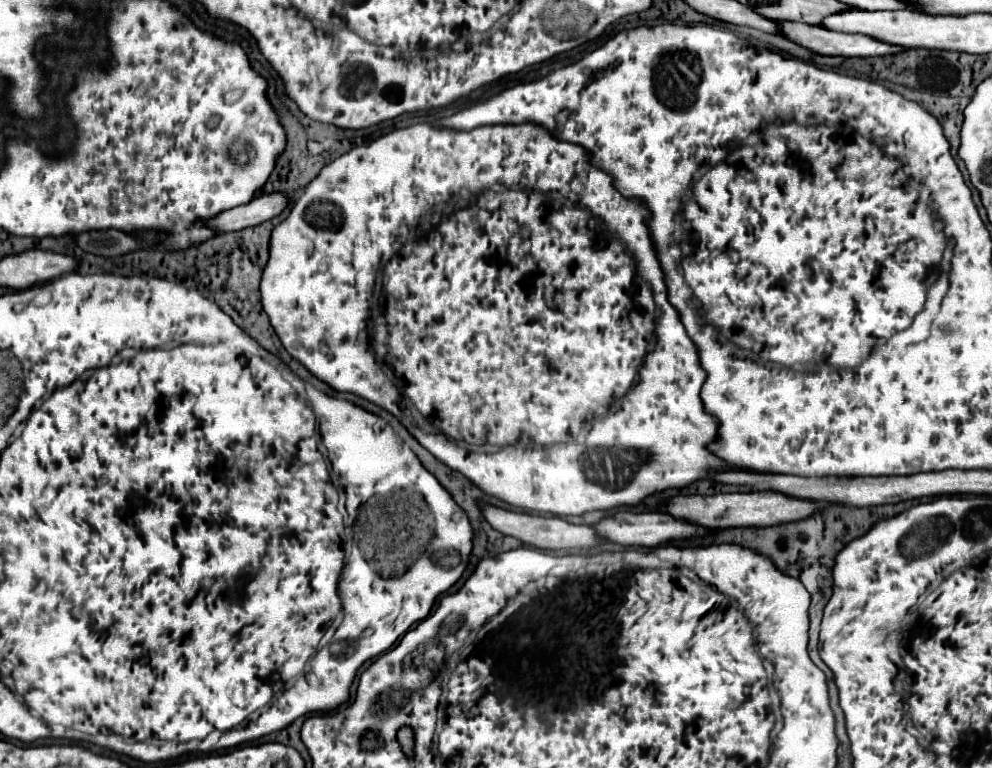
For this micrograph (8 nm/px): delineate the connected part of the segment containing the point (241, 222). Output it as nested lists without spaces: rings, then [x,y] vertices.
[[[284,193],[260,195],[260,197],[254,197],[254,201],[250,201],[246,205],[218,213],[210,221],[206,221],[206,225],[210,225],[210,229],[214,229],[214,233],[230,233],[230,231],[254,227],[254,225],[260,225],[260,223],[280,215],[280,211],[286,207],[286,203],[288,203],[288,197]]]

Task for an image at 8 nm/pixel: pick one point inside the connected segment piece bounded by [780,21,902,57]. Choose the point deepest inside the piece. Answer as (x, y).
(823, 41)

